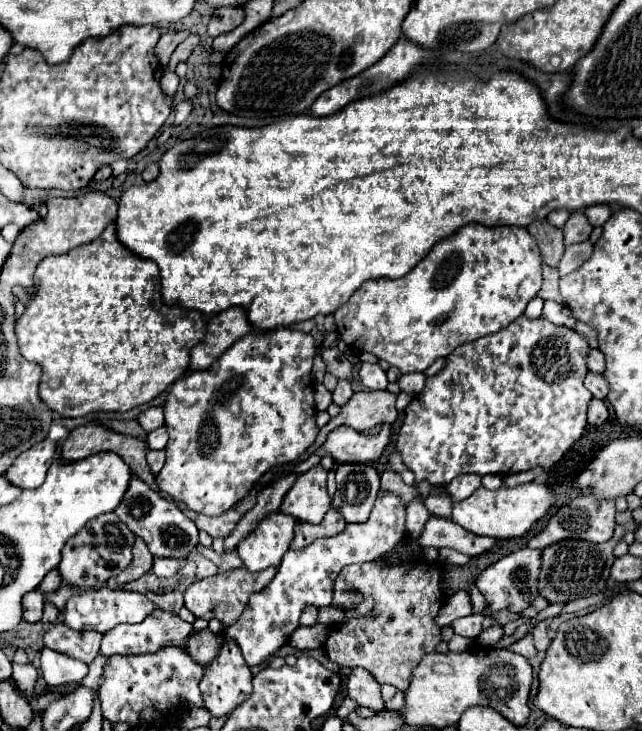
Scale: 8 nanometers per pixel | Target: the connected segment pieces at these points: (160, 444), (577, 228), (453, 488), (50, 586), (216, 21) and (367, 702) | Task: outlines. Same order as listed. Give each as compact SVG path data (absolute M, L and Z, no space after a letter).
M161 426L147 434L147 446L149 450L163 450L167 446L167 428Z
M579 210L571 214L571 220L563 226L563 234L565 234L565 246L577 244L577 242L585 242L591 234L593 226L589 224L587 216Z
M463 474L463 476L457 476L451 484L447 484L445 490L447 490L451 502L459 502L459 500L469 498L477 488L481 488L481 476Z
M55 570L47 574L47 580L43 580L43 584L39 584L39 590L47 594L47 592L55 592L59 586L61 586L61 578L59 578L59 572Z
M235 6L235 8L217 8L209 26L207 26L207 32L211 38L217 38L221 34L227 34L231 30L235 30L237 26L241 26L245 20L245 10Z
M355 668L351 672L347 680L347 692L349 692L349 698L353 698L359 706L367 706L379 712L383 710L381 686L365 668Z

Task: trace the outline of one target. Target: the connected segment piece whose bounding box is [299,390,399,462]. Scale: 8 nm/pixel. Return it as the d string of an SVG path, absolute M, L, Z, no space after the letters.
M387 390L379 392L357 392L353 398L341 408L341 414L331 418L325 428L319 430L315 442L299 457L299 461L305 461L319 448L327 434L339 426L349 426L357 432L365 432L377 424L393 424L397 420L397 410L395 410L395 394Z

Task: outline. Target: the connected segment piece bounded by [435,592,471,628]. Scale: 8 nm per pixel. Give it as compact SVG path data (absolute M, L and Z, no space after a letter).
M457 592L453 596L449 596L449 600L445 602L445 606L439 610L435 624L439 628L449 626L453 620L471 614L471 602L469 602L469 594L467 592Z

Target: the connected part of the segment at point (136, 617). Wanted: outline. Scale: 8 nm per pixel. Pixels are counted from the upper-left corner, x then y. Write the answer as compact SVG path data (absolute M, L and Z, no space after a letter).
M97 588L97 590L83 590L79 594L75 594L63 614L65 614L65 626L69 626L71 630L95 630L95 632L107 632L117 624L137 624L143 622L151 612L155 610L155 606L147 600L147 596L139 594L139 592L125 592L119 588Z

